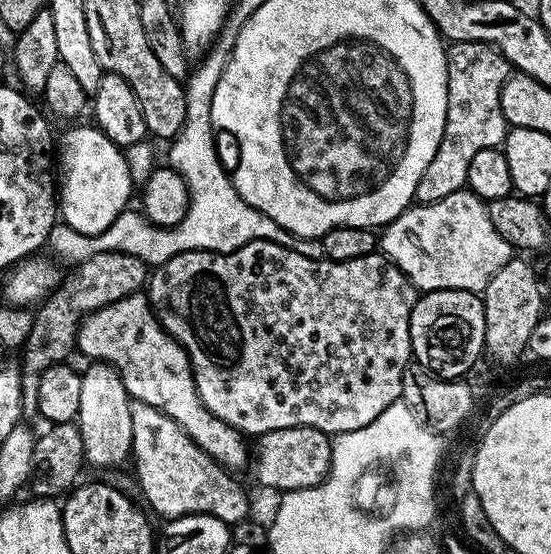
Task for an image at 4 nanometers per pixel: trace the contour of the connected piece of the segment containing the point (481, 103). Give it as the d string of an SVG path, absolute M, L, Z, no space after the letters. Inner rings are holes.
M450 43L446 53L446 68L448 113L444 137L436 149L436 157L432 157L432 161L428 161L428 169L420 173L414 194L418 203L440 201L440 197L448 197L448 193L463 190L472 157L476 157L480 149L501 148L506 142L508 124L500 109L500 93L506 78L512 74L510 62L489 43Z

